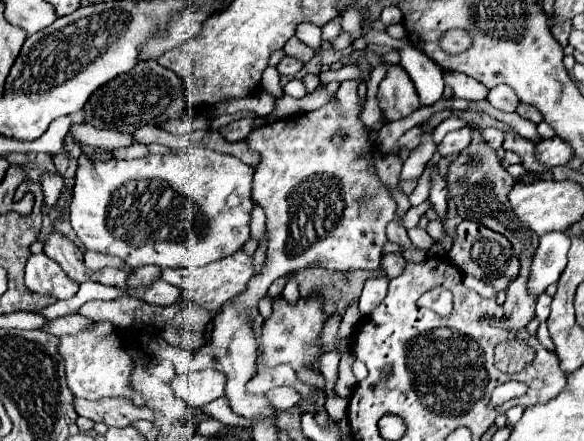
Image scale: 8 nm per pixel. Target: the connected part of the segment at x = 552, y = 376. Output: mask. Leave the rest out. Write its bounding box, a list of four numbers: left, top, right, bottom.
[501,330,565,412]

